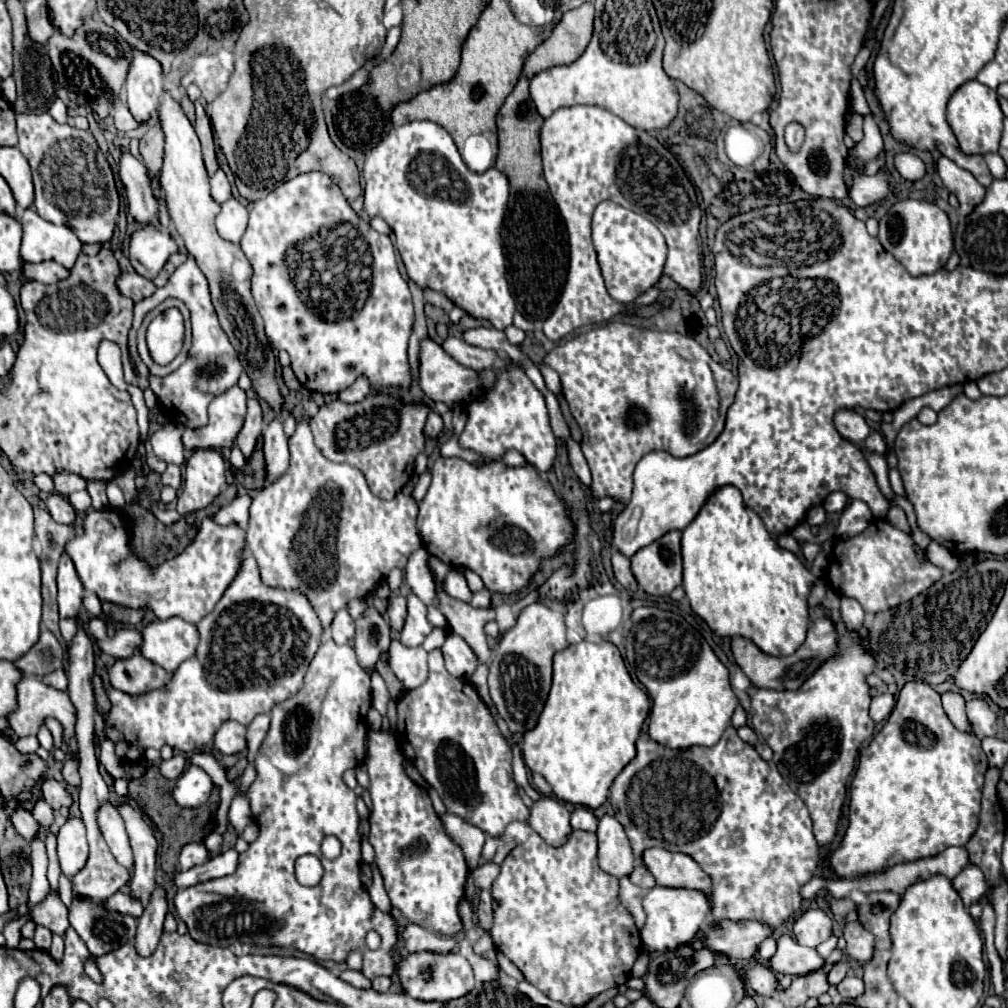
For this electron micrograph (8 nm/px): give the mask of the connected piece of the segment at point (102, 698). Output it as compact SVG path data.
M94 677L92 683L94 683L94 691L96 691L96 709L98 709L100 713L108 713L110 701L108 701L108 697L106 697L106 691L104 691L104 687L102 687L100 677Z

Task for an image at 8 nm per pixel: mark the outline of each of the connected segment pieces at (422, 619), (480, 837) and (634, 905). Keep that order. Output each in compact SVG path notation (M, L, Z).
M410 593L406 599L408 599L408 617L400 633L400 641L408 647L418 647L434 627L428 621L426 605L414 593Z
M444 813L440 819L442 819L448 835L462 847L466 861L468 861L468 867L476 869L480 863L480 853L482 853L484 841L486 841L484 831L478 831L478 827L474 827L472 823L458 819L458 815Z
M628 877L620 879L620 903L630 911L638 929L642 929L646 921L646 913L642 909L642 897L644 897L644 891L638 885L630 883Z

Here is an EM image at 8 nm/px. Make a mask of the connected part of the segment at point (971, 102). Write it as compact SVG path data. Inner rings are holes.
M976 79L964 83L948 101L946 109L946 119L958 139L960 149L966 155L986 155L986 153L996 153L1002 137L1002 111L998 105L998 95L990 87L978 83Z

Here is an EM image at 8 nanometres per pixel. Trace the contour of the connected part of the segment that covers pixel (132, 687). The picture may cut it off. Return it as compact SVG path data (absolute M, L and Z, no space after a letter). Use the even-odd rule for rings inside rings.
M132 655L128 659L116 659L116 663L108 667L108 679L114 689L120 689L124 693L144 693L162 687L168 681L168 673L162 667L150 663L148 659L142 659L142 655Z

